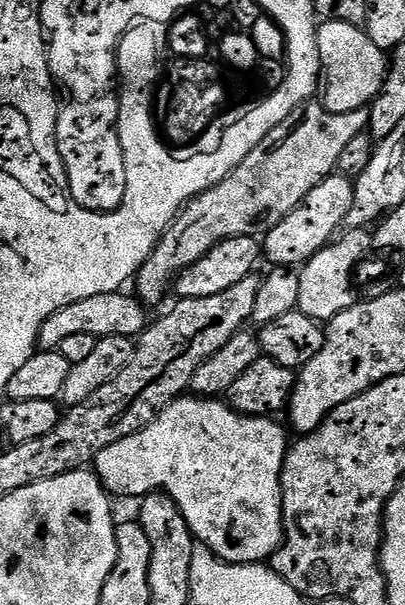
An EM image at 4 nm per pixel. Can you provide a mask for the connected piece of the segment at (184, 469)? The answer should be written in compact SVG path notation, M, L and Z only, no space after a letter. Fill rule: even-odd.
M182 396L172 402L159 415L156 422L140 430L135 436L127 436L127 440L119 440L119 444L111 444L111 448L103 448L95 460L95 473L101 479L102 486L110 495L122 494L125 498L140 500L146 494L164 492L172 496L189 525L189 531L200 545L211 548L213 553L225 562L238 564L261 564L272 559L273 553L280 548L285 536L285 521L281 511L281 469L285 463L285 453L291 445L291 438L285 435L286 427L280 426L273 418L248 418L245 414L236 414L224 401L217 398L203 398L200 396Z

